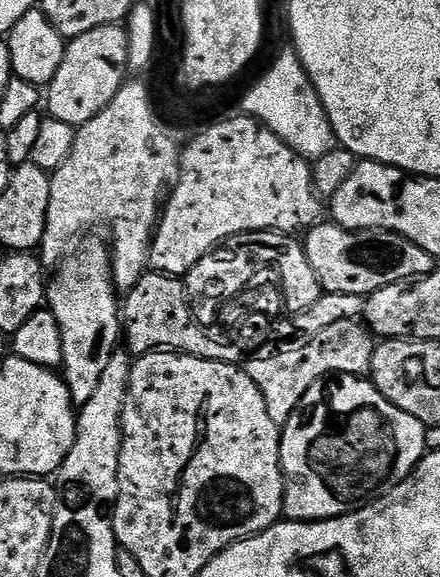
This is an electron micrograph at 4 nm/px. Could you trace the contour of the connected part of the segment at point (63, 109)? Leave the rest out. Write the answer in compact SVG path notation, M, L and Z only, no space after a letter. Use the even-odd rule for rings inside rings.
M120 24L86 30L86 34L67 41L62 66L58 66L58 74L46 88L47 115L73 126L90 122L116 97L128 71L128 34Z

